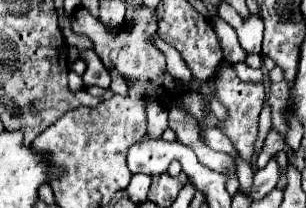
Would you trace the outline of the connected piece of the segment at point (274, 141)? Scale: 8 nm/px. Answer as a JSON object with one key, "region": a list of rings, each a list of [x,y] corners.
{"region":[[[270,129],[270,133],[268,133],[266,138],[266,143],[264,143],[264,147],[262,147],[260,155],[258,155],[256,167],[258,167],[258,169],[264,167],[272,155],[276,155],[278,151],[284,151],[284,149],[286,149],[286,145],[282,143],[282,135],[280,135],[276,129]]]}

